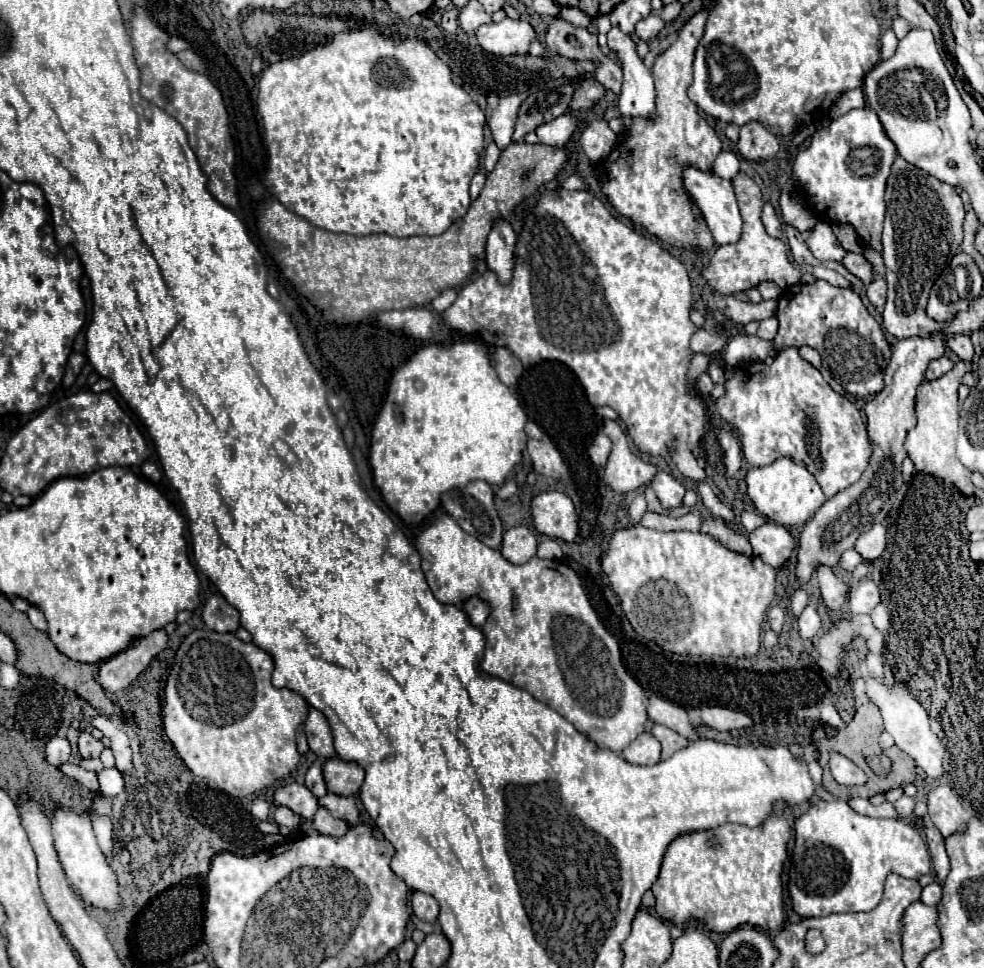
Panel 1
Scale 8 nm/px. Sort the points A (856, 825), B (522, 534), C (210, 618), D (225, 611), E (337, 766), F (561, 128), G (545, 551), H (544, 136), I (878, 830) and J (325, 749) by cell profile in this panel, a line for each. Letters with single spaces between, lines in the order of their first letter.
A I
B
C D
E
F H
G
J

